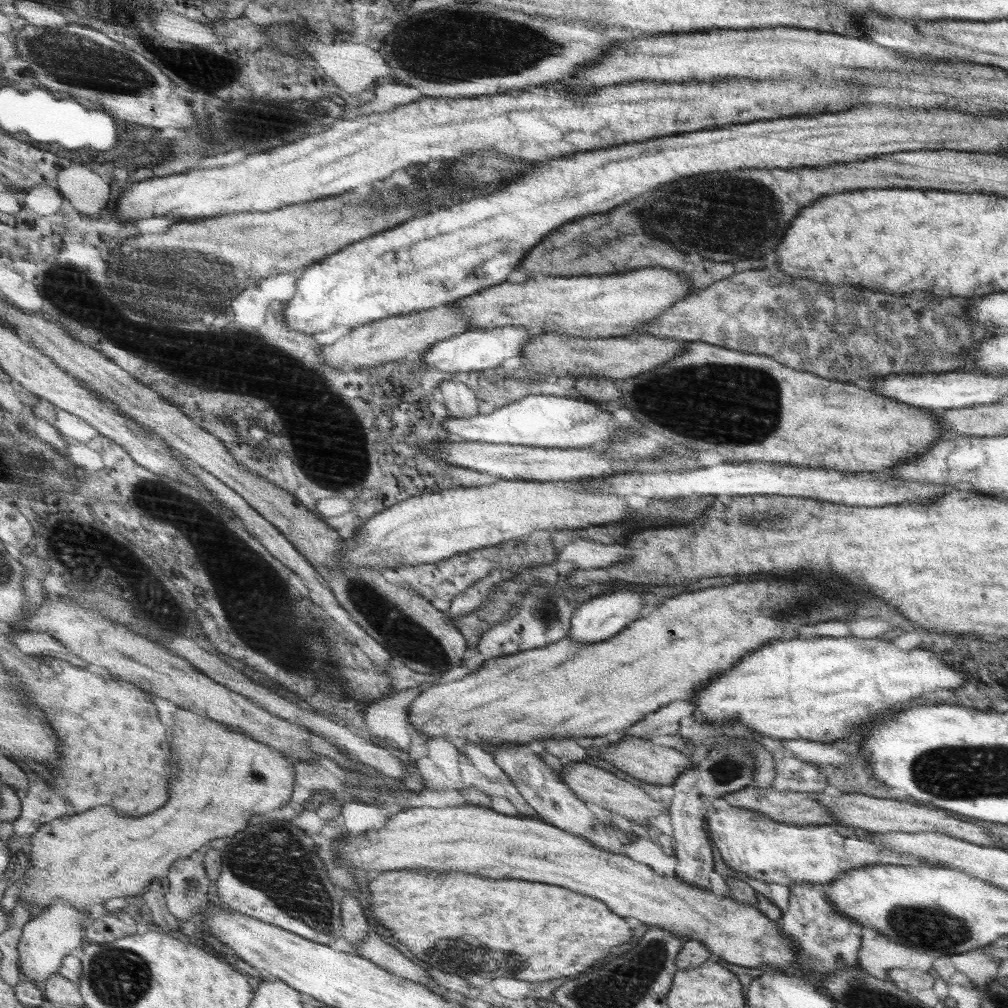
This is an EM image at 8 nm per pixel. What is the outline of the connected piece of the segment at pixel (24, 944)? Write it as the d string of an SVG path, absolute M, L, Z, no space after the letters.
M56 900L44 913L33 918L26 924L19 945L24 978L32 979L42 985L46 984L54 973L60 972L64 959L68 955L72 954L76 948L86 947L88 944L86 929L95 920L96 918L92 916L91 912L77 908L68 900Z

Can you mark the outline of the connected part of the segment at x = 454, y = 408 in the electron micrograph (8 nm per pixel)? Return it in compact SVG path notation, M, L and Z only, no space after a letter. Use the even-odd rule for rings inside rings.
M442 381L437 395L454 418L468 419L479 414L478 400L461 381Z

